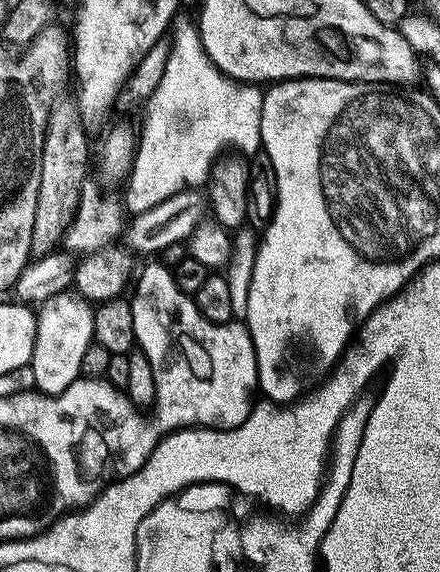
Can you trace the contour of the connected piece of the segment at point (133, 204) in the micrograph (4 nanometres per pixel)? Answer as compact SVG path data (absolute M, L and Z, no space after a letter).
M182 16L174 21L175 37L169 40L165 74L146 100L143 129L140 127L137 132L127 196L125 192L126 209L133 214L153 210L153 206L178 192L206 185L213 165L220 159L219 152L226 148L236 148L248 158L254 157L261 148L263 92L254 84L240 84L223 75L207 57L196 21Z

